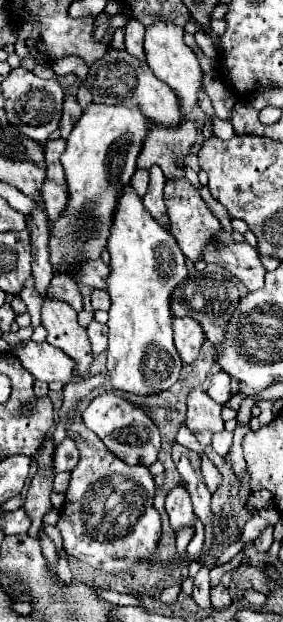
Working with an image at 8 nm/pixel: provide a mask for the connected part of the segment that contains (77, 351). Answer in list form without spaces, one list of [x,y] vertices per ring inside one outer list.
[[[44,298],[42,326],[46,326],[46,330],[48,330],[46,342],[60,348],[66,356],[70,356],[76,362],[74,364],[74,378],[76,380],[86,380],[90,374],[94,356],[90,350],[88,334],[78,324],[76,316],[78,314],[66,302]]]

